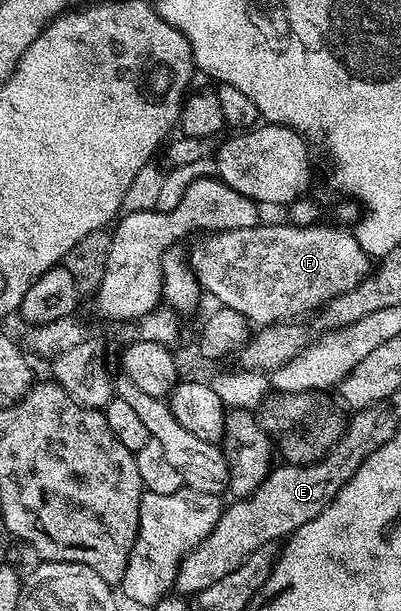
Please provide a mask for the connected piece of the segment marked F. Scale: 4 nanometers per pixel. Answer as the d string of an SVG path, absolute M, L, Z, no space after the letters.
M261 224L241 230L212 232L201 237L204 238L201 242L194 243L192 251L187 251L187 262L205 295L213 294L219 305L241 313L249 323L261 327L273 326L275 322L300 320L305 317L303 314L308 314L311 310L319 311L330 300L334 300L334 296L350 292L350 288L358 285L370 272L370 259L358 244L355 233L351 229L343 230L340 226L324 225Z

